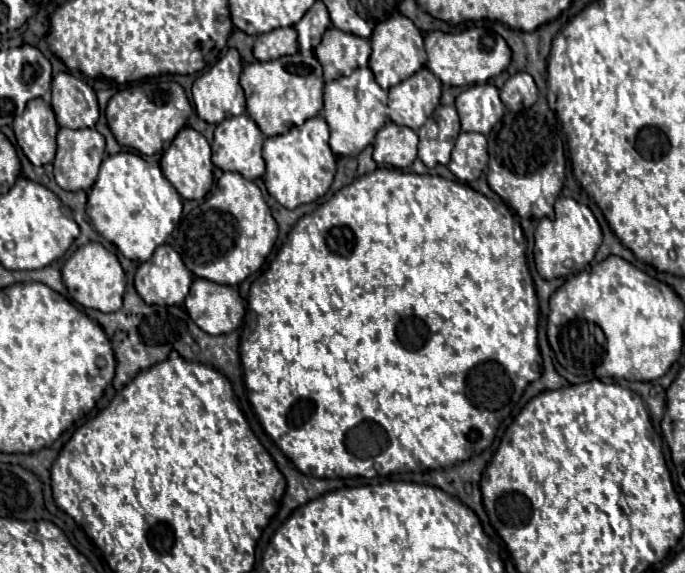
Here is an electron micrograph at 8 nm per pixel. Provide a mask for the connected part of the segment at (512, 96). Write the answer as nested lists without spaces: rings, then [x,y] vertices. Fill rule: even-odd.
[[[516,73],[514,77],[510,77],[502,91],[500,91],[500,99],[509,110],[518,113],[536,103],[538,91],[534,85],[534,79],[528,73]]]

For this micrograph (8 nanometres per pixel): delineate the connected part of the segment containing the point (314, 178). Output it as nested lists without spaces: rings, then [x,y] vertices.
[[[312,117],[302,127],[294,127],[284,135],[268,137],[264,141],[264,183],[268,193],[286,209],[296,209],[298,205],[316,201],[332,185],[336,173],[336,157],[328,145],[328,135],[330,131],[326,121],[322,117]]]

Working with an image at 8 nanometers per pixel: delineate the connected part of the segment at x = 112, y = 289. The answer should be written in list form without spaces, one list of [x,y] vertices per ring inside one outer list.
[[[86,243],[76,249],[72,257],[66,259],[62,267],[62,279],[68,289],[68,295],[78,301],[82,307],[98,309],[102,313],[112,313],[122,307],[122,297],[126,289],[126,277],[120,267],[120,261],[114,253],[110,253],[102,243]]]

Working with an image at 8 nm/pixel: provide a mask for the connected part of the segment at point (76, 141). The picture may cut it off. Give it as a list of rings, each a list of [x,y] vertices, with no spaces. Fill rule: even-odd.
[[[60,127],[58,131],[58,151],[54,159],[54,179],[66,191],[88,191],[96,177],[98,167],[104,159],[104,137],[96,129],[66,129]]]

